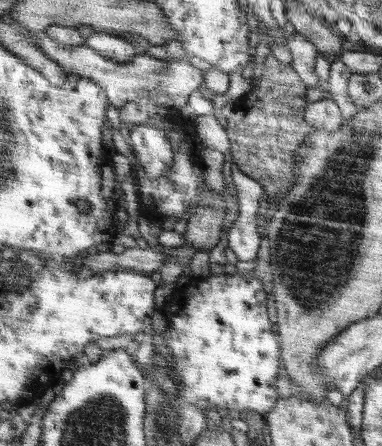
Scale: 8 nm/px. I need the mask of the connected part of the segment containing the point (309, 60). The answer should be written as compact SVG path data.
M297 33L290 34L289 43L286 46L292 55L290 66L296 70L305 83L309 84L309 87L316 87L319 79L315 71L315 64L319 52L305 39L305 36Z

